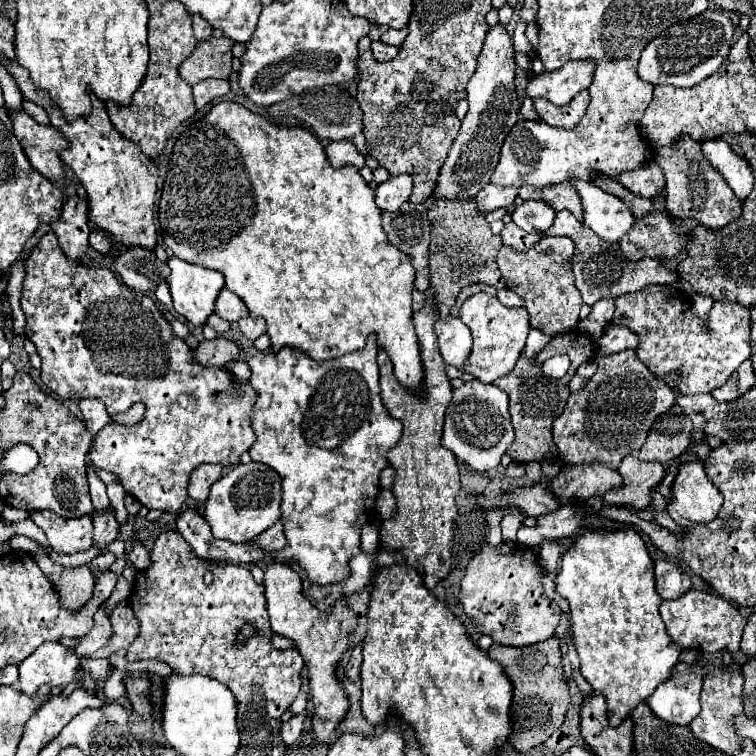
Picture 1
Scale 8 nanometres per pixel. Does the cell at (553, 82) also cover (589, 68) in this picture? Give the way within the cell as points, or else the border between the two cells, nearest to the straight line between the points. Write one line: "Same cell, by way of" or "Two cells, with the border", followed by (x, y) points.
Same cell, by way of (560, 77)

